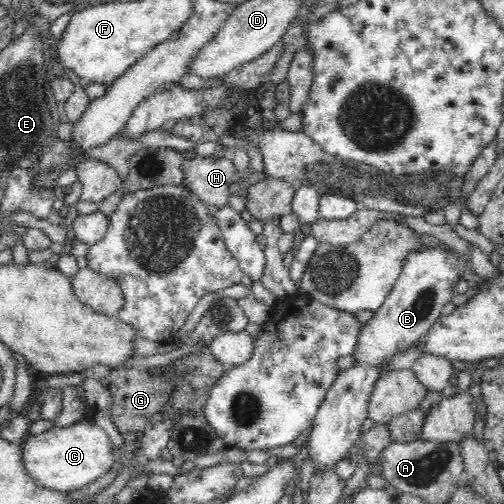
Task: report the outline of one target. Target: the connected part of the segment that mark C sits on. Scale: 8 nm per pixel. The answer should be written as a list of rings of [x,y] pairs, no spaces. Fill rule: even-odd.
[[[84,420],[68,427],[52,427],[38,435],[28,433],[24,439],[23,458],[26,471],[36,483],[62,492],[88,486],[118,465],[116,445],[104,427]]]

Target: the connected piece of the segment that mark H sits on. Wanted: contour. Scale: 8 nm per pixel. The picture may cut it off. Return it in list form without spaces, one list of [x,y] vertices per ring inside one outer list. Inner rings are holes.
[[[228,156],[196,157],[184,160],[181,165],[183,184],[192,194],[207,206],[224,208],[230,204],[234,194],[248,200],[250,180],[246,172],[238,172],[233,160]],[[242,175],[242,178],[240,176]]]

